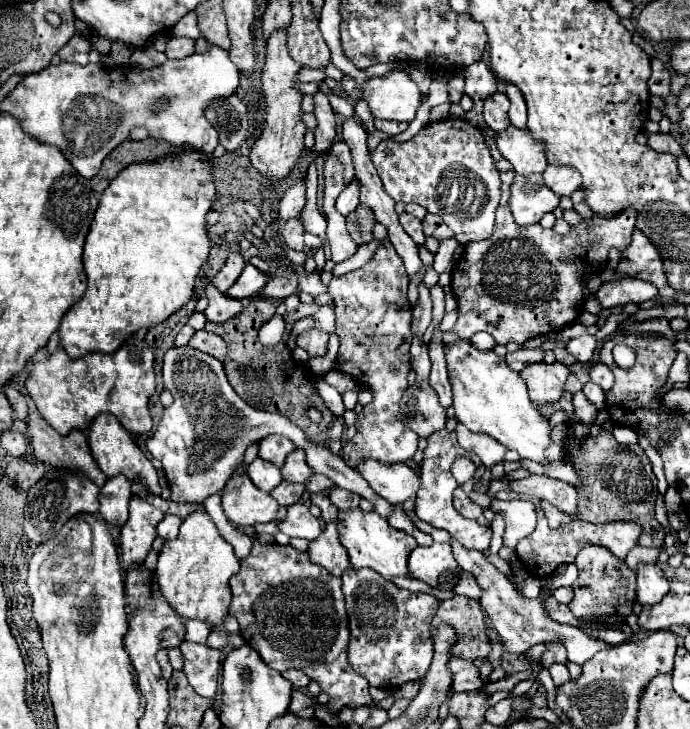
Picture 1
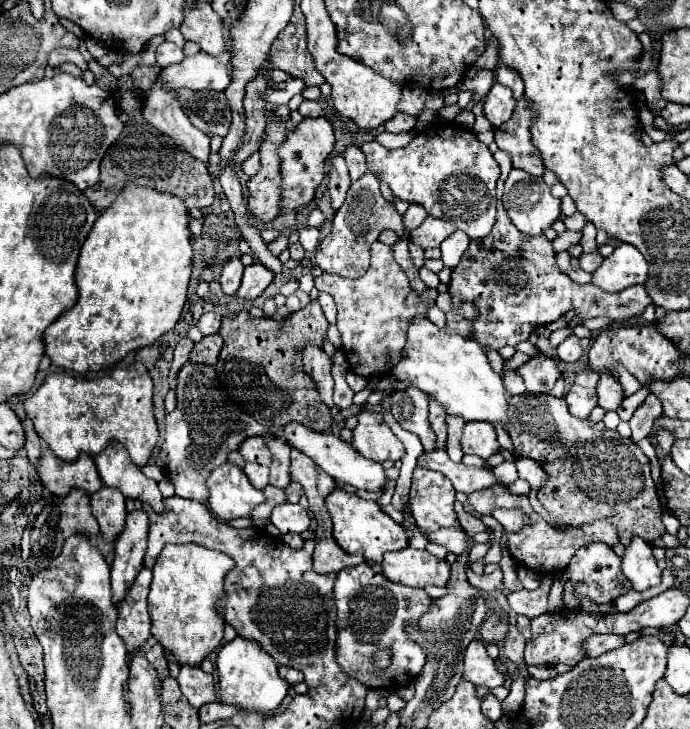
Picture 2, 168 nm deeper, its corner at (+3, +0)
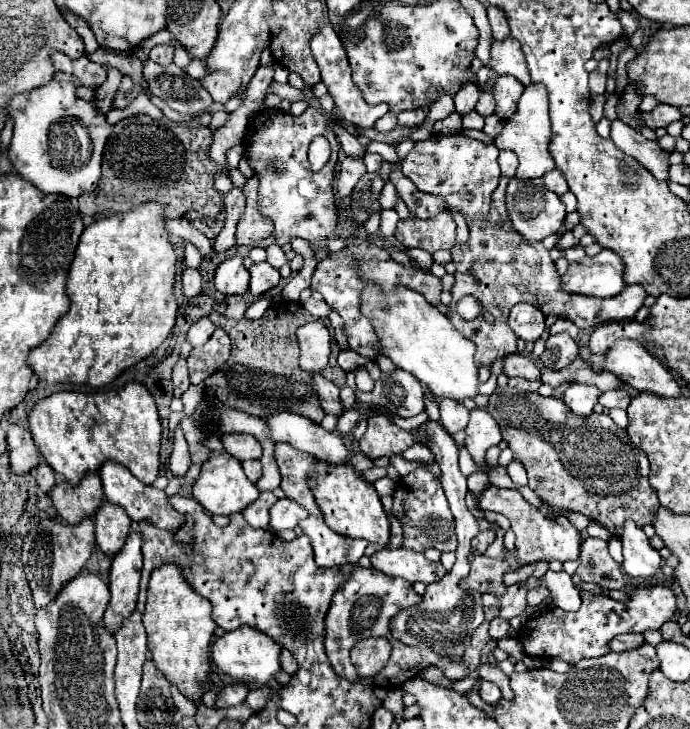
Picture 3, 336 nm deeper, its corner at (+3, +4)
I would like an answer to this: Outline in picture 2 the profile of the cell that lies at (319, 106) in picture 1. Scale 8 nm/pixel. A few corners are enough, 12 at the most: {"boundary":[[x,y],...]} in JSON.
{"boundary":[[325,116],[279,148],[283,212],[313,200],[335,146]]}

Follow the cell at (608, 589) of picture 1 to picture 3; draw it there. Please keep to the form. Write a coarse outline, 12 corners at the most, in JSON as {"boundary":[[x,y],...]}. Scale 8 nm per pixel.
{"boundary":[[585,538],[577,576],[603,590],[625,586],[607,542]]}

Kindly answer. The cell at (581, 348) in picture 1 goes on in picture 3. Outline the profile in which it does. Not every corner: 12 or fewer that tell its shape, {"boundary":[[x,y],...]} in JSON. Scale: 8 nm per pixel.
{"boundary":[[569,334],[549,336],[539,356],[545,368],[563,370],[579,356]]}

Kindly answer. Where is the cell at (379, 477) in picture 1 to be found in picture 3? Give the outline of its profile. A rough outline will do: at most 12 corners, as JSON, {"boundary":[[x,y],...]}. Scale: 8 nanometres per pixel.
{"boundary":[[281,412],[263,420],[289,442],[327,464],[351,462],[341,436]]}

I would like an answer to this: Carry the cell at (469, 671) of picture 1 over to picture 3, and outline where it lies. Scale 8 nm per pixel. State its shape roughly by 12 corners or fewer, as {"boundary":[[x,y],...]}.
{"boundary":[[481,664],[479,676],[497,684],[505,700],[513,698],[509,678],[497,666]]}

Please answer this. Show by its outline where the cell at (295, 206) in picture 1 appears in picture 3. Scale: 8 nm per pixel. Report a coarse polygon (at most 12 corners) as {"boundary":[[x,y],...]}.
{"boundary":[[275,244],[267,248],[267,262],[277,270],[287,262]]}

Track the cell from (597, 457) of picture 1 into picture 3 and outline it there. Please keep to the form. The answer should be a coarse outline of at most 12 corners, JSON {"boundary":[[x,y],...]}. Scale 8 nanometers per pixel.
{"boundary":[[495,388],[529,488],[621,536],[659,508],[607,414]]}

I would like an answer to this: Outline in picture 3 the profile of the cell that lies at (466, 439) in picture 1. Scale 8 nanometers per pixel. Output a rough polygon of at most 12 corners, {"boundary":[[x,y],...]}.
{"boundary":[[483,410],[469,412],[465,446],[475,464],[501,442],[495,418]]}

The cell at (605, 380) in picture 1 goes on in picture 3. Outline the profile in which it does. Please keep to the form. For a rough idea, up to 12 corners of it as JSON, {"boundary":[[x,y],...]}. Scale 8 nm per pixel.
{"boundary":[[607,390],[599,402],[605,408],[627,408],[625,390]]}

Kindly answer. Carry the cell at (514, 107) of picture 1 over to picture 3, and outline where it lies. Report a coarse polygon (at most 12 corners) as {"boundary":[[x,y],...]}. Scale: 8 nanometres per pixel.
{"boundary":[[511,36],[491,42],[487,66],[531,84],[521,46]]}

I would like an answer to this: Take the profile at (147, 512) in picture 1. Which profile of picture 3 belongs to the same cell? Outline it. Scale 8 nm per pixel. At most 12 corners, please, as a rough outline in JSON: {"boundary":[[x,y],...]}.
{"boundary":[[131,532],[109,570],[105,628],[133,614],[141,578],[141,534]]}

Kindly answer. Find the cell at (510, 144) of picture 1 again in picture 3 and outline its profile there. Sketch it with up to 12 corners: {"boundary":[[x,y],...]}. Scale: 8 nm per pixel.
{"boundary":[[529,84],[495,138],[517,180],[555,168],[545,86]]}

